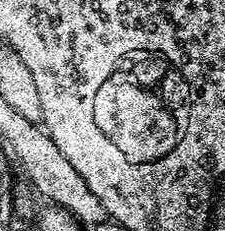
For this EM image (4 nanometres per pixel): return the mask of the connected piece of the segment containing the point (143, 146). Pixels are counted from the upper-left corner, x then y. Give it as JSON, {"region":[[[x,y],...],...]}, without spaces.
{"region":[[[115,76],[113,84],[111,80],[99,82],[91,100],[91,122],[101,134],[107,134],[109,142],[123,152],[123,158],[155,164],[167,160],[179,146],[179,142],[173,144],[173,122],[163,108],[151,96],[127,84],[121,76]]]}

